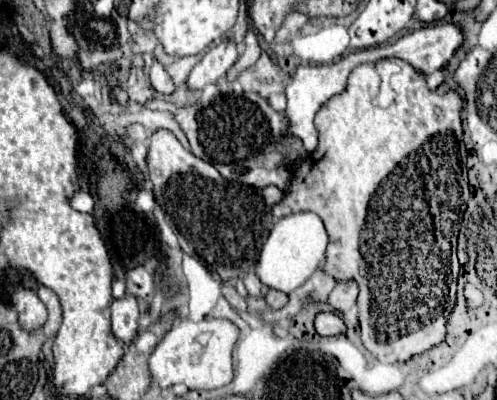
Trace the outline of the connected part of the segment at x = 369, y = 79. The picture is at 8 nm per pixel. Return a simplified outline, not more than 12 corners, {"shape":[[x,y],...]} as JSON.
{"shape":[[350,72],[272,208],[316,212],[362,344],[446,340],[462,98]]}

